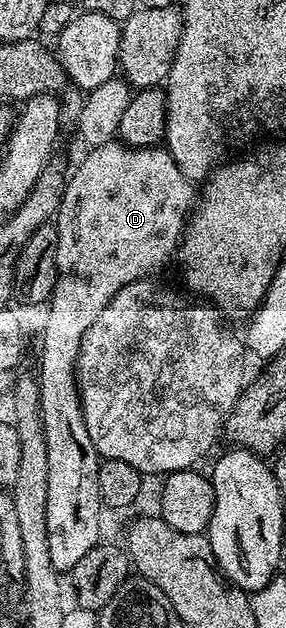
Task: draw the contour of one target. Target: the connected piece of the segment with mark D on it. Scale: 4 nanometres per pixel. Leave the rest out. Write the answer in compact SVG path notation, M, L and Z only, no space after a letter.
M114 138L103 145L92 147L87 153L89 153L88 156L76 166L75 173L70 173L67 176L67 188L63 191L63 201L59 204L57 223L55 224L57 230L57 282L53 286L53 294L45 308L47 321L43 324L43 346L39 350L39 372L37 371L39 393L41 394L39 409L43 419L45 450L49 462L49 502L47 503L49 562L53 562L53 566L60 574L70 573L71 568L77 566L77 562L81 562L81 558L85 558L85 554L89 554L89 550L93 550L95 545L100 543L99 519L102 518L103 512L105 513L105 505L97 486L97 470L101 457L99 451L93 446L93 438L89 438L89 430L85 427L85 414L79 397L79 380L75 377L75 367L79 361L79 347L85 338L85 332L89 330L89 326L93 326L93 322L97 322L101 310L105 310L105 306L109 306L109 302L115 297L117 290L138 280L154 277L156 275L154 272L158 268L163 268L171 259L176 259L179 245L183 239L183 229L187 227L188 219L197 204L196 185L189 178L185 178L185 174L181 174L181 170L177 170L177 162L173 162L166 147L130 148L128 144Z

